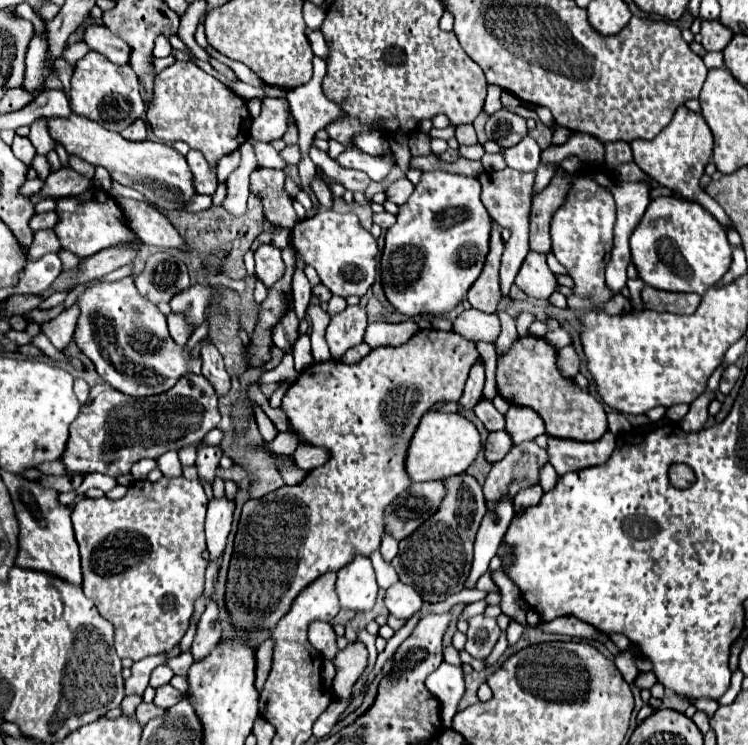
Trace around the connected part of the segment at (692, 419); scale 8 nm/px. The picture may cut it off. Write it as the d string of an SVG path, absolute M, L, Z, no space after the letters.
M704 393L704 395L700 395L700 397L690 405L690 411L688 411L686 417L680 421L680 425L682 425L684 431L694 433L694 431L700 431L700 429L702 429L702 425L704 425L706 419L708 419L708 403L710 403L712 399L714 399L714 393Z

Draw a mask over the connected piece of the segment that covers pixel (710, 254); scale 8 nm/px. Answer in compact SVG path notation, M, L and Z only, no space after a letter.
M682 197L652 199L630 237L630 249L640 279L650 287L674 293L702 295L722 279L732 261L724 227L698 203Z

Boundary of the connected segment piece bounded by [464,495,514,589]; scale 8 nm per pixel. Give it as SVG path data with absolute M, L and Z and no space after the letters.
M508 495L498 499L492 505L492 509L486 509L486 515L480 523L474 541L474 561L472 561L472 571L464 583L466 589L474 589L480 575L488 571L488 563L496 555L512 517L514 517L514 501Z

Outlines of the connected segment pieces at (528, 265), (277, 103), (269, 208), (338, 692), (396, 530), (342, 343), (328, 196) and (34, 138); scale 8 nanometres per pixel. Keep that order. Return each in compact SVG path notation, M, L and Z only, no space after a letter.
M530 251L518 271L516 285L534 299L548 299L556 289L554 273L546 265L546 255Z
M264 99L262 113L252 123L250 135L258 141L270 143L274 139L280 139L288 131L290 119L292 119L292 125L296 125L288 99Z
M256 169L250 177L250 189L262 197L264 215L270 223L292 227L298 217L292 209L292 197L284 191L284 179L280 169Z
M356 641L350 643L346 649L338 651L334 665L336 665L336 677L332 683L332 691L336 699L348 699L352 685L356 683L356 679L360 677L360 673L366 667L366 659L368 659L368 651L366 647Z
M442 481L412 483L408 491L404 491L386 507L386 533L396 541L408 537L424 523L424 519L428 519L428 515L432 515L432 511L436 511L436 507L440 507L440 495L444 495Z
M346 307L342 313L330 319L326 329L326 341L334 359L340 359L346 349L358 345L366 331L366 311L364 307Z
M314 179L314 181L312 181L312 189L314 189L316 197L318 197L318 203L320 203L322 207L326 207L326 209L332 209L334 199L332 199L332 193L330 193L328 185L322 183L320 179Z
M38 117L32 125L30 125L30 135L28 139L32 141L32 145L36 147L36 151L40 155L46 155L48 151L54 149L54 143L52 143L52 137L48 133L48 119L46 117Z

